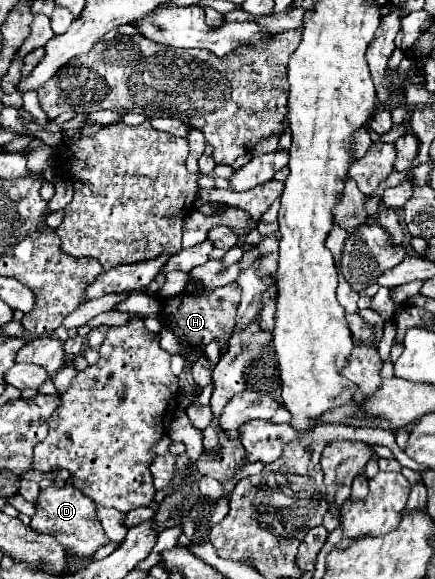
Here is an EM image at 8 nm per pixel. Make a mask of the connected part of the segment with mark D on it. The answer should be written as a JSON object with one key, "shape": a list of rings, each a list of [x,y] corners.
{"shape":[[[65,485],[61,489],[57,489],[57,487],[41,489],[39,495],[37,495],[37,503],[35,503],[35,515],[31,517],[29,527],[35,529],[35,531],[39,531],[39,533],[55,535],[57,541],[65,547],[65,551],[67,551],[67,555],[71,559],[89,557],[99,547],[103,547],[103,545],[109,543],[109,539],[103,533],[103,527],[101,527],[101,523],[97,519],[95,501],[87,499],[87,495],[83,495],[73,485]]]}

